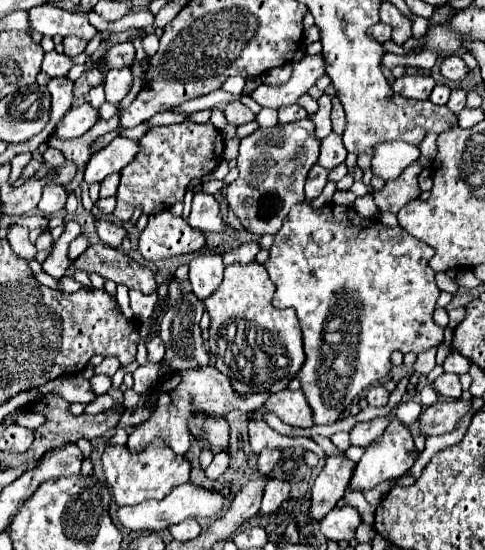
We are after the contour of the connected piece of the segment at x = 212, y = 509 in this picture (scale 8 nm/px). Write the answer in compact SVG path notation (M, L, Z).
M192 482L180 484L176 486L164 500L156 502L156 500L146 500L142 504L136 506L120 506L116 510L118 520L122 522L122 526L126 526L128 530L136 530L136 532L158 532L164 530L176 522L184 522L186 518L198 518L198 520L216 520L220 518L220 514L226 510L226 496L222 492L216 490L208 490L204 486L196 486Z

